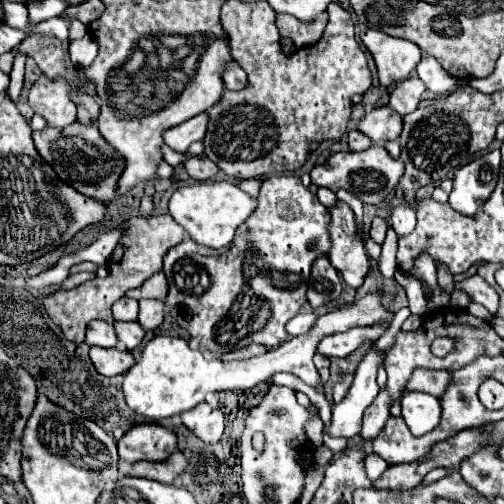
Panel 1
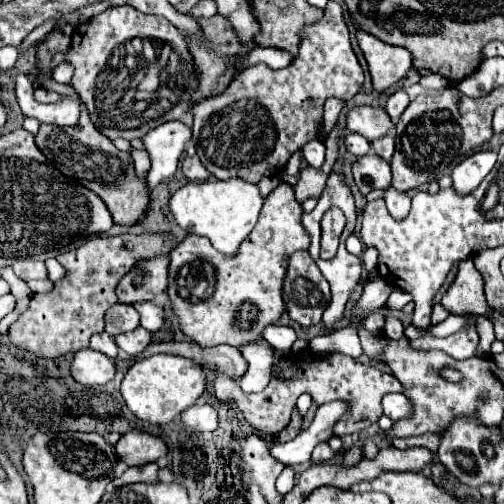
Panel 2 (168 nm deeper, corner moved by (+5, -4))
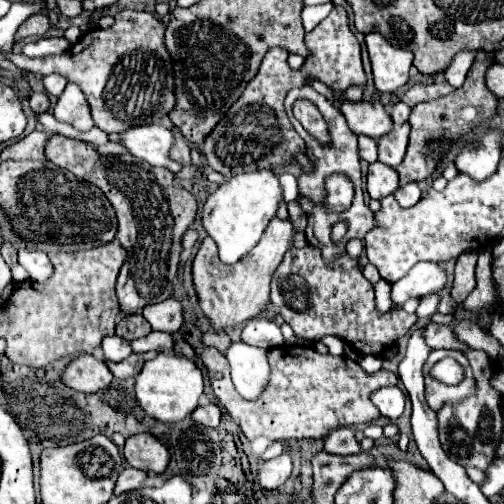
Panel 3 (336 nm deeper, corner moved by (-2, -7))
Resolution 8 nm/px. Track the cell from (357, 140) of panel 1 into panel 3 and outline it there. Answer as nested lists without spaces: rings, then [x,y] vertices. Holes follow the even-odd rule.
[[[358,136],[358,150],[360,150],[360,158],[364,158],[366,162],[376,162],[378,160],[376,140],[372,140],[370,136]]]

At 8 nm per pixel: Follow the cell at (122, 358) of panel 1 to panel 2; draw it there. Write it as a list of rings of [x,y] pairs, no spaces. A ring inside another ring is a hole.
[[[81,349],[73,357],[71,373],[83,385],[105,385],[115,377],[117,365],[99,351]]]

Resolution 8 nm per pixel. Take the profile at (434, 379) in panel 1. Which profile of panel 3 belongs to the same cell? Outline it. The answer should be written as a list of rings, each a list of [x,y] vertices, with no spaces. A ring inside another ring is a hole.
[[[312,346],[296,348],[272,348],[268,350],[270,380],[260,398],[244,400],[236,392],[228,372],[228,360],[218,348],[204,348],[200,360],[208,372],[210,384],[216,398],[234,418],[248,440],[264,436],[268,440],[302,440],[302,438],[322,438],[330,430],[340,426],[370,424],[380,416],[378,408],[372,404],[370,394],[376,388],[398,384],[398,376],[392,372],[378,372],[378,376],[364,376],[358,362],[348,356],[320,354]]]

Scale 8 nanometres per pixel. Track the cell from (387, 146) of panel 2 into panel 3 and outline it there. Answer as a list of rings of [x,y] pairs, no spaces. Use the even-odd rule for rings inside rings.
[[[402,124],[400,128],[392,128],[388,134],[384,134],[378,140],[378,160],[382,164],[388,164],[392,168],[396,168],[406,154],[406,146],[408,146],[408,134],[410,134],[410,124]]]

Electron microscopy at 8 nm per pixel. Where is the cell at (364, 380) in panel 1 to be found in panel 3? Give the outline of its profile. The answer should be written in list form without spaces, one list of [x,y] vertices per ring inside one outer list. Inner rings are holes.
[[[284,452],[282,456],[268,460],[258,470],[258,484],[262,490],[278,490],[292,474],[292,456],[290,452]]]

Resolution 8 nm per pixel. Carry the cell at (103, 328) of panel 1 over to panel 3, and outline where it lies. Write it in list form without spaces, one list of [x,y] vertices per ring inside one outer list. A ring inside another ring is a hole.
[[[106,336],[102,340],[102,352],[104,352],[104,358],[112,362],[122,362],[132,354],[132,348],[130,348],[130,342],[120,336]]]

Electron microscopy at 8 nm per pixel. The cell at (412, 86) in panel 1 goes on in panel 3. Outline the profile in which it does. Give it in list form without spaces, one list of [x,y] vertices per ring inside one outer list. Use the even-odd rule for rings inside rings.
[[[396,102],[390,110],[390,116],[392,116],[394,124],[404,124],[410,116],[410,106],[406,106],[404,102]]]

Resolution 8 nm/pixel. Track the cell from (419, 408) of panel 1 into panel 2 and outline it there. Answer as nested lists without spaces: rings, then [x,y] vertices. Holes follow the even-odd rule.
[[[387,393],[383,397],[383,413],[391,419],[391,421],[399,421],[399,419],[409,419],[415,413],[415,407],[411,403],[409,397],[405,397],[403,393]]]

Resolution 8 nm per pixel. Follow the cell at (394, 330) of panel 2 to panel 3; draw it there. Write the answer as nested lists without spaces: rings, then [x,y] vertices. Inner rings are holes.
[[[314,246],[302,250],[290,248],[274,272],[270,286],[270,302],[278,308],[280,316],[292,326],[298,338],[318,342],[324,336],[336,336],[354,346],[362,356],[382,356],[418,320],[416,314],[408,314],[400,306],[392,306],[386,314],[380,314],[374,304],[374,288],[362,276],[358,266],[348,258],[326,262],[322,252]]]

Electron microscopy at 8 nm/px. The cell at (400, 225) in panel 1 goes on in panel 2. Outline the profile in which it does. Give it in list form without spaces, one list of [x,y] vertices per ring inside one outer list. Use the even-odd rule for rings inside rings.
[[[389,187],[385,191],[385,203],[387,203],[387,211],[395,221],[403,221],[409,213],[411,207],[411,197],[407,193],[397,193],[393,187]]]

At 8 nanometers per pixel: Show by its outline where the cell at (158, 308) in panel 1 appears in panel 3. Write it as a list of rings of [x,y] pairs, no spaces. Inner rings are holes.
[[[168,298],[160,304],[152,304],[146,306],[142,310],[142,316],[150,322],[152,330],[160,330],[160,332],[168,332],[174,334],[182,328],[184,324],[184,314],[182,314],[182,304],[174,298]]]

